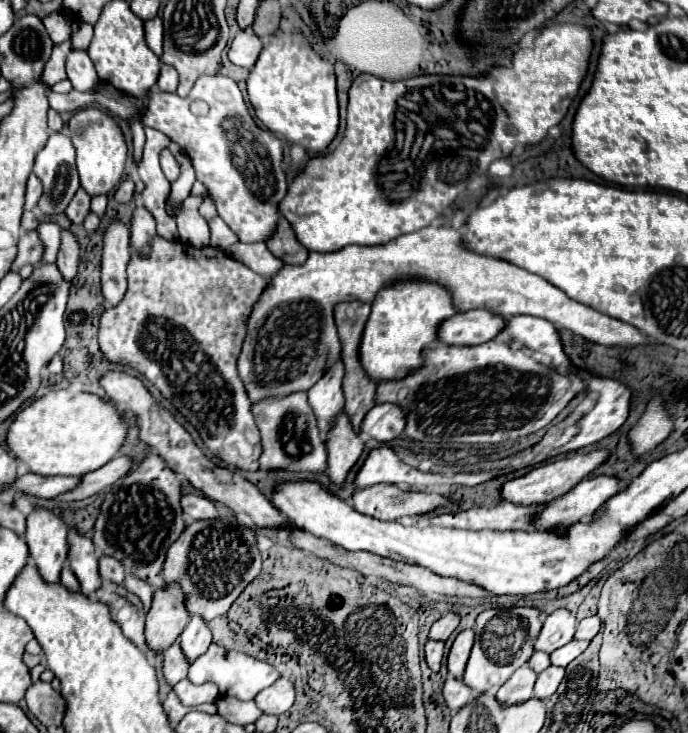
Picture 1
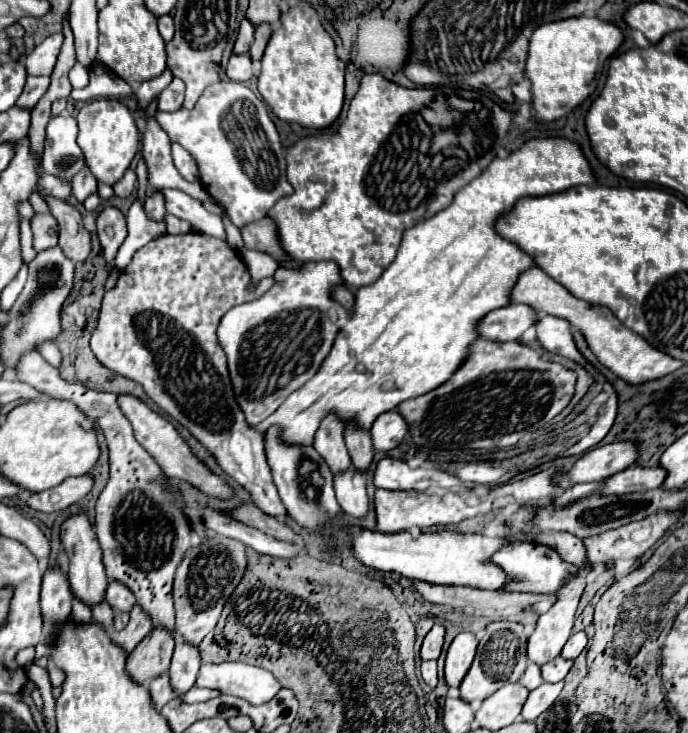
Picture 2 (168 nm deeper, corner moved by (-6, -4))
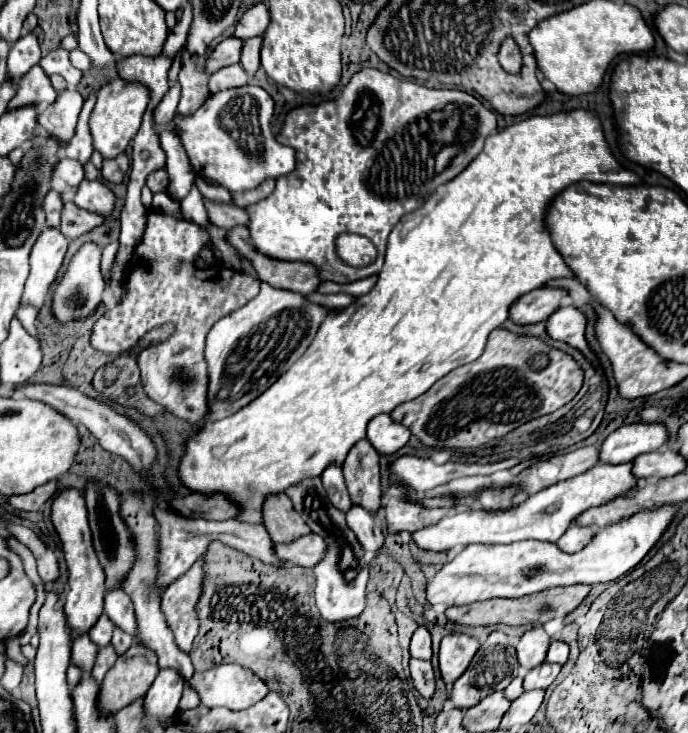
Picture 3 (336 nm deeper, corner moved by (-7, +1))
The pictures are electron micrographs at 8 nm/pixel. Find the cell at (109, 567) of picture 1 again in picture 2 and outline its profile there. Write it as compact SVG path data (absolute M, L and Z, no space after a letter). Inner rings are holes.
M110 579L108 589L106 589L106 601L110 601L112 609L130 611L132 605L136 603L136 597L134 597L134 593L130 593L130 589L124 583Z

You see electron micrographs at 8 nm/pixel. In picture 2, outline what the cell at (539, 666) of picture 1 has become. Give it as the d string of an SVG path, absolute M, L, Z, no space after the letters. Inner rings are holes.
M528 663L528 667L526 667L526 671L524 671L524 675L522 675L520 683L522 683L522 685L526 685L530 691L532 691L532 689L536 689L536 687L540 687L540 685L544 683L542 673L540 673L540 667L538 667L538 665L534 665L534 663Z

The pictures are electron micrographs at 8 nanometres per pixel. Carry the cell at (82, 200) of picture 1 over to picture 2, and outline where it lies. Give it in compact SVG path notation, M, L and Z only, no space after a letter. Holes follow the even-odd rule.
M84 167L84 171L72 179L72 195L76 197L78 203L84 203L96 191L98 191L98 183L94 181L94 177L90 177L90 171Z

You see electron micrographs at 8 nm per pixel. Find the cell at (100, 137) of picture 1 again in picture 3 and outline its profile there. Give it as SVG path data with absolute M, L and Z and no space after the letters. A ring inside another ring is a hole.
M115 78L99 90L97 104L91 112L89 126L93 136L93 146L103 154L103 158L113 158L121 154L135 132L141 126L141 118L149 106L149 90L139 82L125 82L123 78Z

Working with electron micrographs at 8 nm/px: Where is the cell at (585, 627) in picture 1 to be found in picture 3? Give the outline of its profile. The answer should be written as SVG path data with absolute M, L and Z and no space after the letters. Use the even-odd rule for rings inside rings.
M551 642L549 644L549 650L547 650L547 658L545 658L545 662L555 662L555 664L559 664L559 666L563 666L565 662L567 662L567 658L569 658L569 646L565 644L565 642Z

